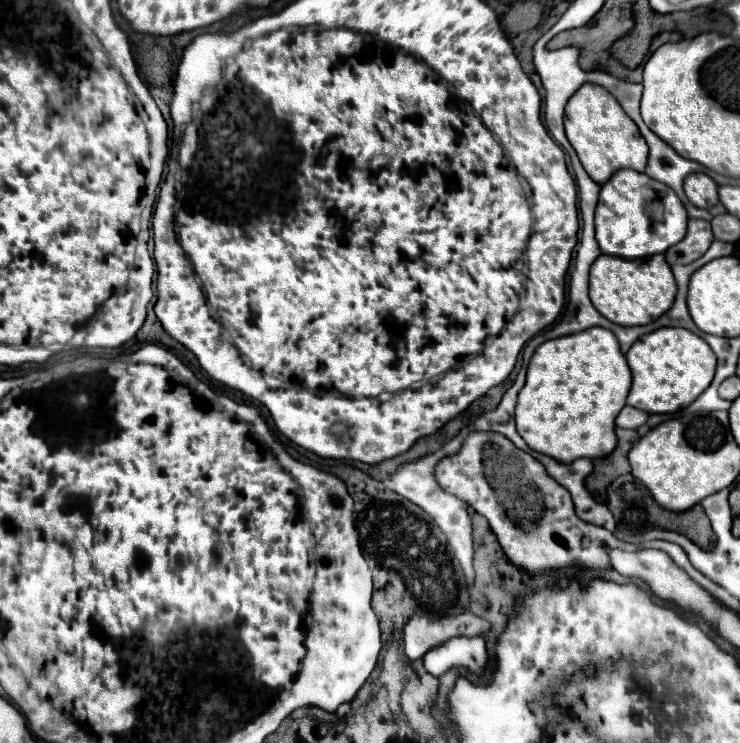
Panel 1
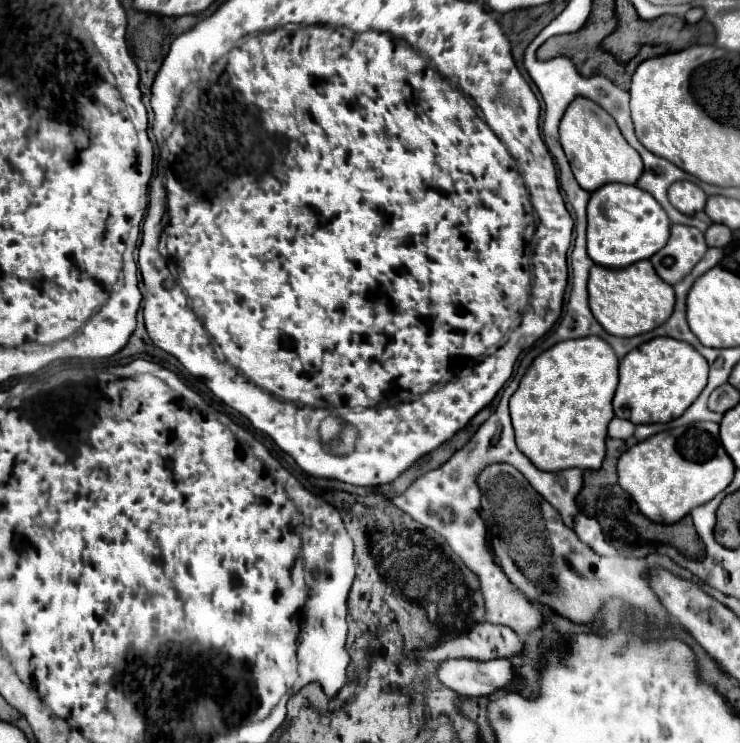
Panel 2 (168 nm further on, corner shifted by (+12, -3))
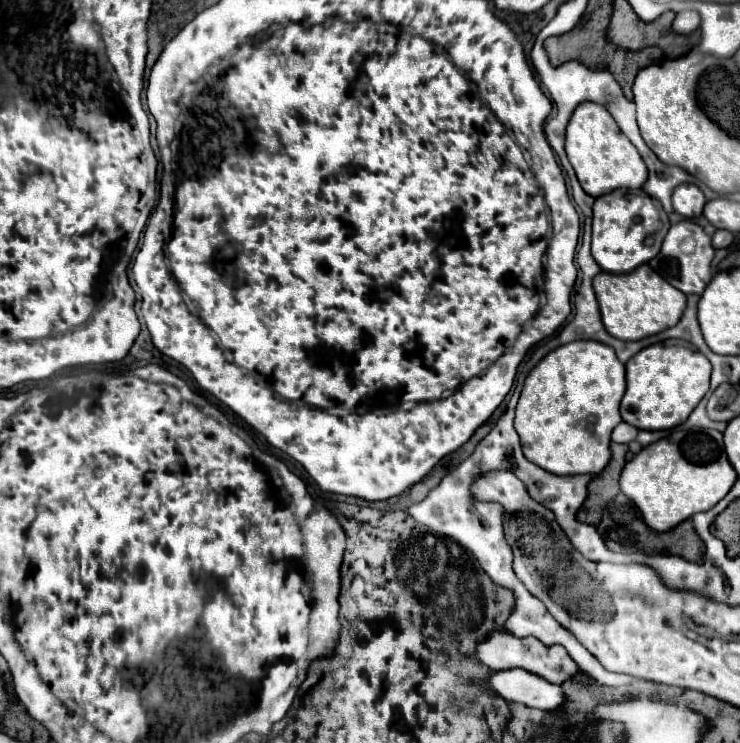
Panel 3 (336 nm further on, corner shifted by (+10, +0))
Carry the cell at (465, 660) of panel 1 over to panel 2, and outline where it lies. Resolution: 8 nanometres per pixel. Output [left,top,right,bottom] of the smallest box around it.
[436,658,514,696]

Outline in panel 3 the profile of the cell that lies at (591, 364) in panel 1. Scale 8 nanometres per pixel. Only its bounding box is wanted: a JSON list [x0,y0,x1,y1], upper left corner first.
[514,341,626,475]

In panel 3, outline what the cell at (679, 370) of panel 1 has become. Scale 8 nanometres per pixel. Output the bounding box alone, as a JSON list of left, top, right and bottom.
[620,339,710,431]

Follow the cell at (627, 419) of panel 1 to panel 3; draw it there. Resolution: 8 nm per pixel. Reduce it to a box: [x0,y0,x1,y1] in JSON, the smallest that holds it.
[612,423,638,443]

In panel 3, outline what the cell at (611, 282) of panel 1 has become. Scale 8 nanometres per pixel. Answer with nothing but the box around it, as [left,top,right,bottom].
[594,265,686,341]

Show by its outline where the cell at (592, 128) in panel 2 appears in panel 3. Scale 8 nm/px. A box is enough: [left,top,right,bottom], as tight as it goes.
[566,103,648,197]

